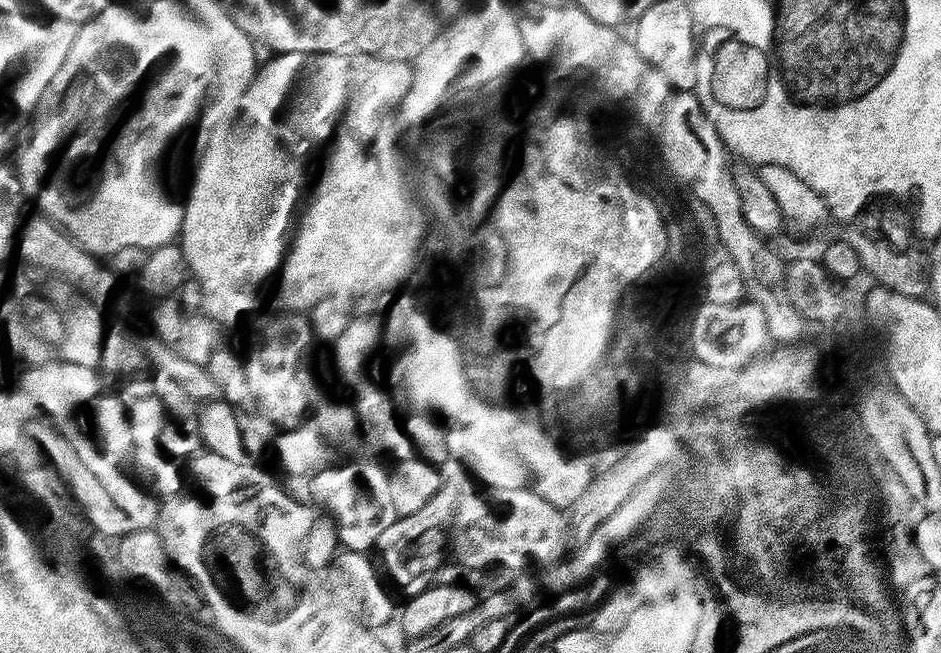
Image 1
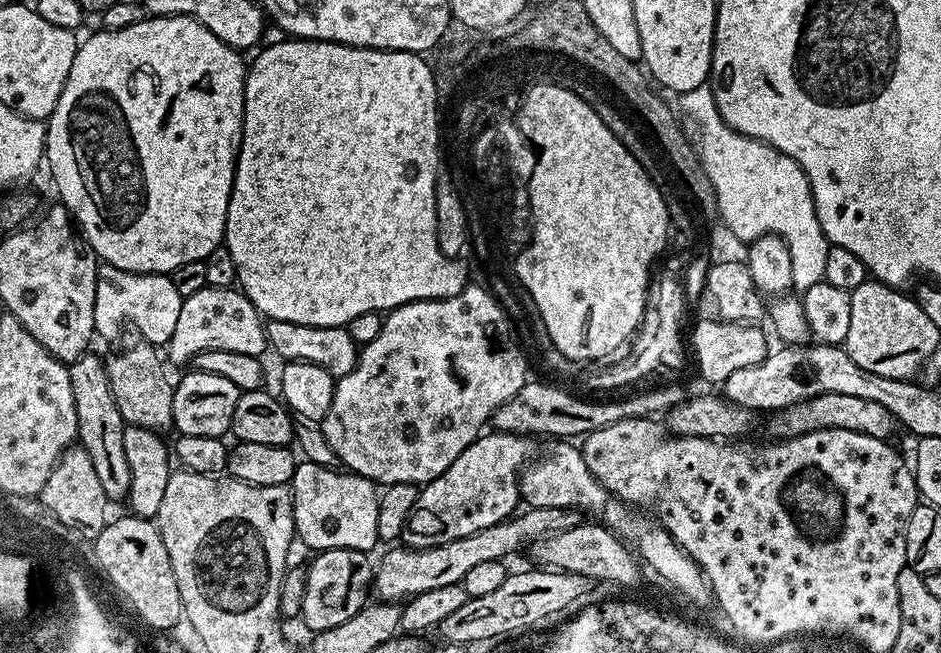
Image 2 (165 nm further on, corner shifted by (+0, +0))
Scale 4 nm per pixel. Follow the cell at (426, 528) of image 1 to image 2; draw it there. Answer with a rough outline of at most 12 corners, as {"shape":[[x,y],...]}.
{"shape":[[527,435],[477,436],[420,488],[402,533],[437,548],[509,519]]}

